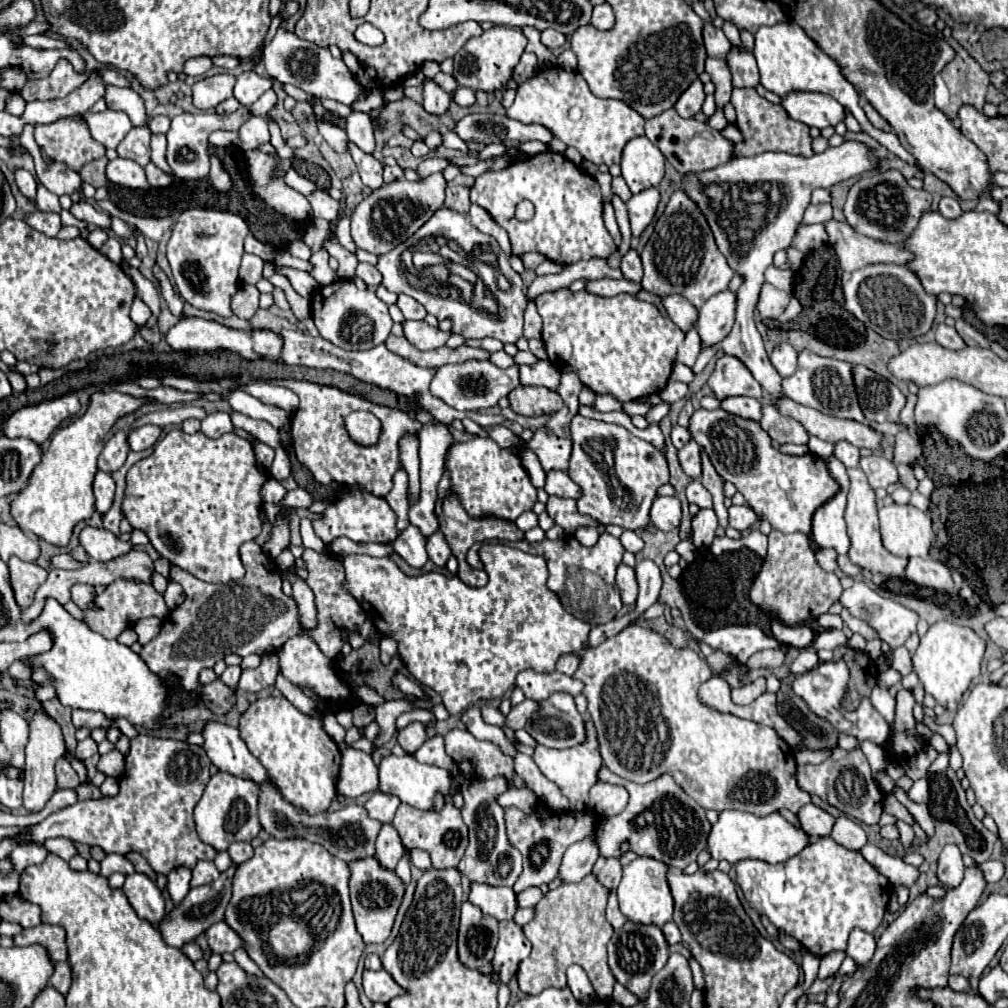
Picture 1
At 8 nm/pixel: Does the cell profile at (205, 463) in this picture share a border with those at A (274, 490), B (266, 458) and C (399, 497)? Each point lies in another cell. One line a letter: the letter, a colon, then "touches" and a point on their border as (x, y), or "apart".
A: touches (260, 491)
B: touches (254, 453)
C: apart

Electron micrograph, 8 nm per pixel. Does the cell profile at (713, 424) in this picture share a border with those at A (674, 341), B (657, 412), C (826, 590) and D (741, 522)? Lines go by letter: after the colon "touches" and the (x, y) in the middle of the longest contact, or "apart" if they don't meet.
A: apart
B: apart
C: touches (791, 533)
D: touches (753, 509)

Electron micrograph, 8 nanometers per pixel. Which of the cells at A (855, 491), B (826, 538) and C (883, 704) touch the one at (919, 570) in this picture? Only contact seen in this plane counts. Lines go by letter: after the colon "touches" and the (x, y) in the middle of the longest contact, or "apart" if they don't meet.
A: touches (906, 566)
B: apart
C: apart

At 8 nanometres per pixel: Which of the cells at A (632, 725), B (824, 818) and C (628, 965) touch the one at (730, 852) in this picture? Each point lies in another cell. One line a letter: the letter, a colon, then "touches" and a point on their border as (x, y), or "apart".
A: touches (749, 812)
B: touches (806, 834)
C: apart

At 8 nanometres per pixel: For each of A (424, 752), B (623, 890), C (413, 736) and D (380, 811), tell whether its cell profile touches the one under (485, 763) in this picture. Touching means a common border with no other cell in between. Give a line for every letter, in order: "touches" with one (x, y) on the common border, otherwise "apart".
A: touches (446, 752)
B: apart
C: apart
D: apart

